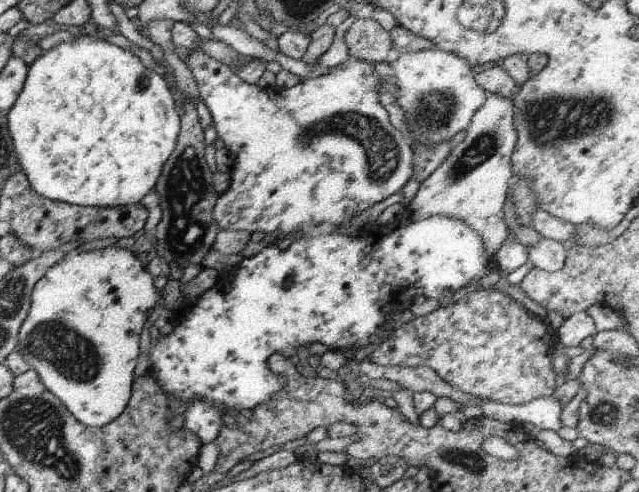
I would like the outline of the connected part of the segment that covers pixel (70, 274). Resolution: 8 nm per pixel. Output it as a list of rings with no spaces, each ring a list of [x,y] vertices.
[[[72,246],[70,252],[53,267],[49,268],[47,273],[35,284],[32,291],[30,308],[22,321],[18,331],[17,351],[25,358],[31,369],[35,370],[39,381],[51,392],[61,403],[80,421],[83,425],[89,427],[103,427],[117,419],[130,399],[133,385],[133,371],[141,351],[139,350],[139,334],[143,327],[148,325],[148,319],[153,312],[157,302],[161,303],[163,299],[161,292],[158,292],[153,284],[154,277],[141,265],[136,259],[135,254],[126,249],[118,249],[114,246],[90,252],[79,253],[78,246]]]

